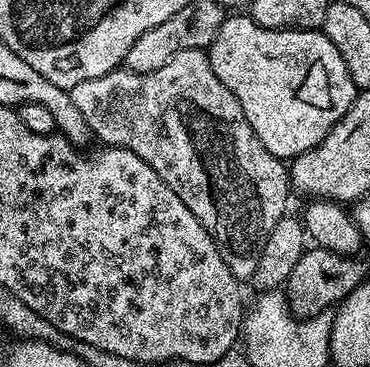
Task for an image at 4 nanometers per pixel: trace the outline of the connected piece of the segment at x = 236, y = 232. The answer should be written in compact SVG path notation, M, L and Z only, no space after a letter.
M186 49L182 53L174 53L174 57L170 57L170 61L162 65L162 69L154 69L154 73L134 73L127 69L117 69L102 77L94 77L90 81L74 85L70 89L70 94L75 108L86 119L91 134L96 139L100 138L101 144L130 149L130 153L138 153L138 157L142 157L142 161L146 161L146 165L150 165L150 169L154 169L154 173L158 173L158 177L162 177L162 181L166 181L166 185L170 185L170 189L174 189L174 193L182 197L182 205L186 205L186 209L190 209L190 213L198 217L208 236L216 242L216 247L226 261L230 273L234 273L234 277L241 281L251 280L254 269L258 269L262 245L266 245L266 237L270 237L270 229L274 229L274 225L278 225L278 221L285 218L287 211L284 210L288 207L288 195L290 196L290 171L285 160L270 153L266 145L258 141L254 129L250 129L250 121L246 121L246 113L242 113L242 105L238 105L238 97L234 97L234 93L230 93L230 89L226 89L226 85L218 81L218 73L214 73L210 65L207 50Z

